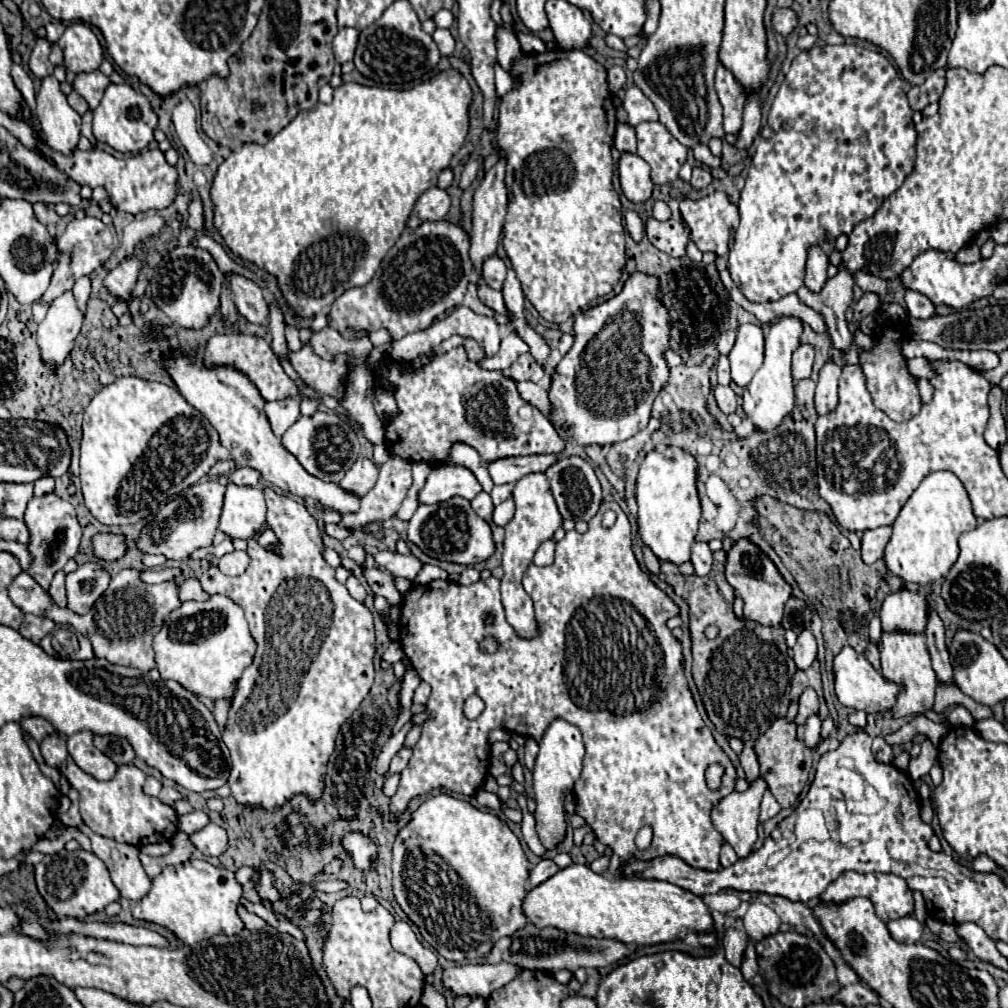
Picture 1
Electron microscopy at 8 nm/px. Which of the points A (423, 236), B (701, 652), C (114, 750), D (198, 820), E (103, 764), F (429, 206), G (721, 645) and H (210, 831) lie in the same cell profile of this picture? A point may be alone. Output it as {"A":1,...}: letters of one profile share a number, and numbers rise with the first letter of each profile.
{"A":1,"B":2,"C":3,"D":4,"E":5,"F":6,"G":2,"H":7}

